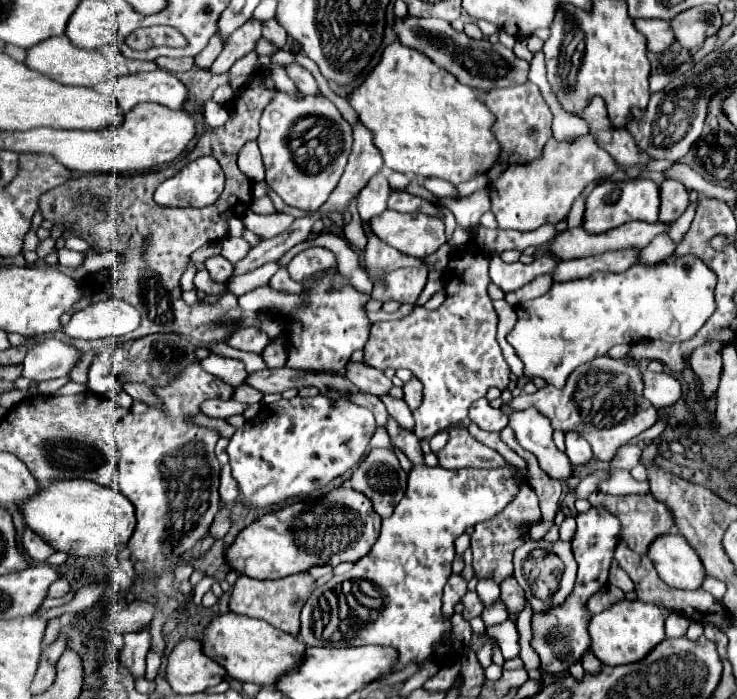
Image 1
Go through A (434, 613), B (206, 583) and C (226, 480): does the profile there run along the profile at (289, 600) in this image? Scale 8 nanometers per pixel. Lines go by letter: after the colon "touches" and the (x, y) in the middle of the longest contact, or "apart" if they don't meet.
A: touches (301, 611)
B: apart
C: apart

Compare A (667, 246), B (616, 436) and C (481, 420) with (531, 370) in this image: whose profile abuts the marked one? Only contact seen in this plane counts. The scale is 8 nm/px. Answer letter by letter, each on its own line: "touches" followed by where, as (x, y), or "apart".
A: touches (657, 261)
B: touches (573, 371)
C: apart

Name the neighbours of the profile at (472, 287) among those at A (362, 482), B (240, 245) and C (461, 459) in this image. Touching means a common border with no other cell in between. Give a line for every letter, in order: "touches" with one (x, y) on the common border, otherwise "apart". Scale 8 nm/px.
A: apart
B: apart
C: touches (456, 424)

